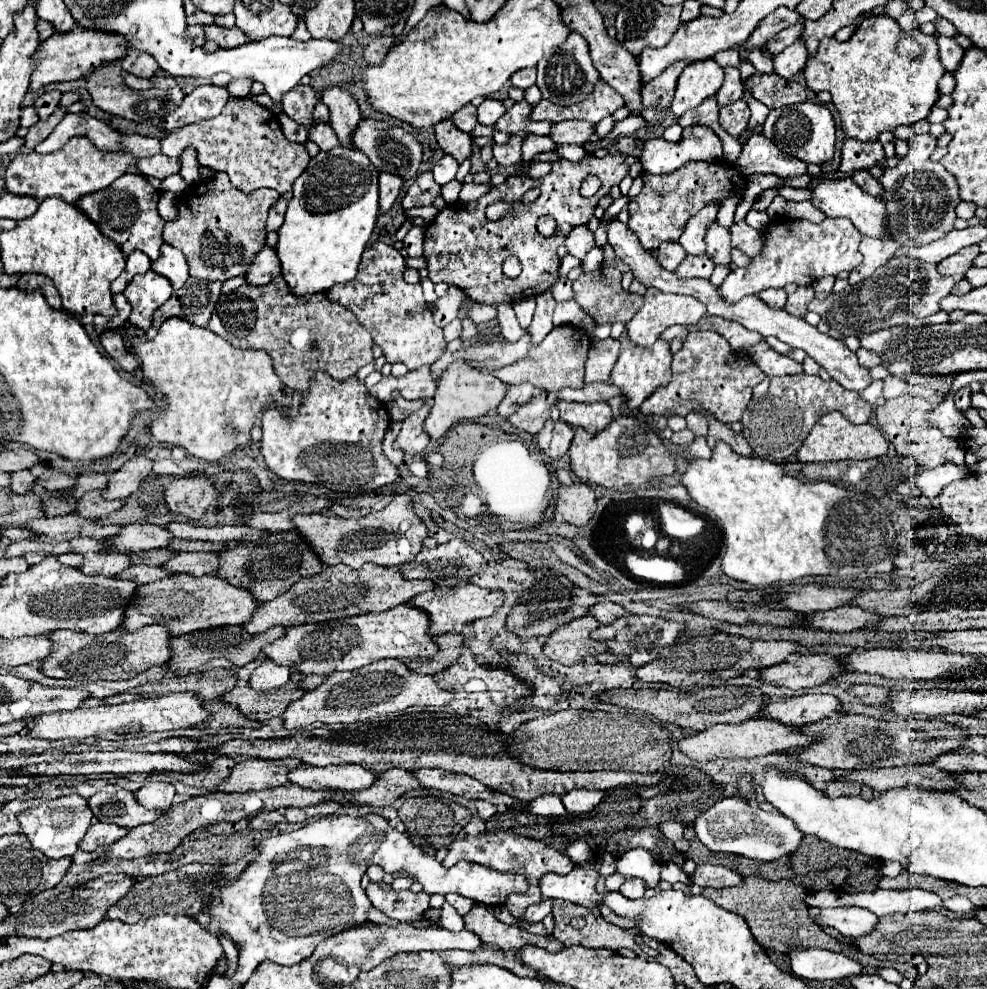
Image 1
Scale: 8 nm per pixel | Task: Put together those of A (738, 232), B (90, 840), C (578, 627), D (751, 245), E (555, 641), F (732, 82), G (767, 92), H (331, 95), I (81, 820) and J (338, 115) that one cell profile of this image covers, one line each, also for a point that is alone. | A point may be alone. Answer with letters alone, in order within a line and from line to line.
A D
B
C E
F
G
H J
I

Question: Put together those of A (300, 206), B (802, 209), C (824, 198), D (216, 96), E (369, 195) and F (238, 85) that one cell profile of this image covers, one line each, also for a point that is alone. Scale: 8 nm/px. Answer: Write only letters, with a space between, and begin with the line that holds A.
A E
B
C
D
F

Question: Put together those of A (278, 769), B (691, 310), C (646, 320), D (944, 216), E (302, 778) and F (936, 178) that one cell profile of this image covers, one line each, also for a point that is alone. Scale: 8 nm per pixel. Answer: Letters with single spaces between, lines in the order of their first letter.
A
B C
D F
E

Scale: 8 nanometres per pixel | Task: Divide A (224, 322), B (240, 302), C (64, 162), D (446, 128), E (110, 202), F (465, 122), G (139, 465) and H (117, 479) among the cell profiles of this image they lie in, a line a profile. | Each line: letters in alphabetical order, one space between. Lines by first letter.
A B
C
D
E
F
G H

